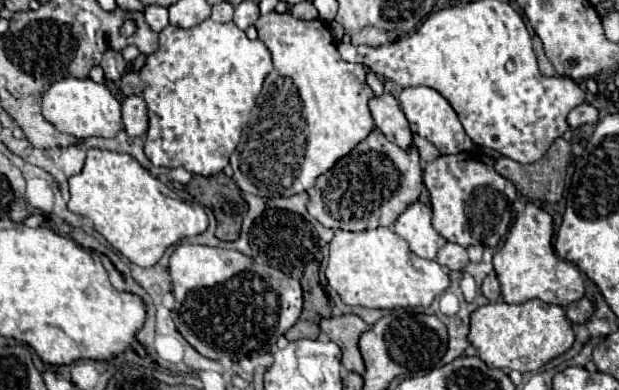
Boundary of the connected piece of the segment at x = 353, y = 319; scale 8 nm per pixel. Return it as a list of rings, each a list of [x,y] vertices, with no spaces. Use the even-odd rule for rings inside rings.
[[[344,314],[338,318],[322,320],[320,328],[332,342],[342,348],[342,366],[350,372],[364,374],[364,360],[358,350],[358,340],[370,326],[356,314]]]

